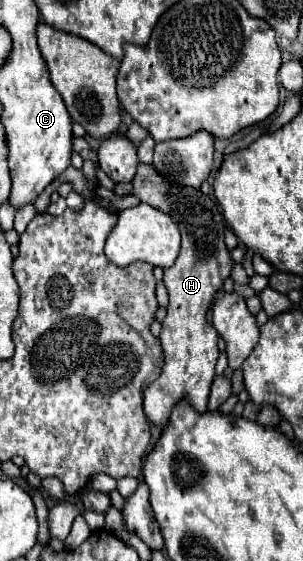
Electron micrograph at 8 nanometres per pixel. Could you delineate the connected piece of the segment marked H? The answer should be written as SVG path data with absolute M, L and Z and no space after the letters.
M140 162L138 172L132 180L132 196L176 218L182 234L182 250L176 262L170 268L164 268L164 286L168 290L170 304L168 314L162 322L160 342L166 362L160 378L144 390L144 414L152 426L162 428L168 422L172 406L180 400L188 400L188 404L196 412L206 412L208 394L216 374L218 360L218 332L208 322L206 314L214 292L222 288L224 278L228 278L230 274L232 258L224 244L224 218L220 214L220 208L208 194L202 194L200 190L190 186L172 184L152 164Z

